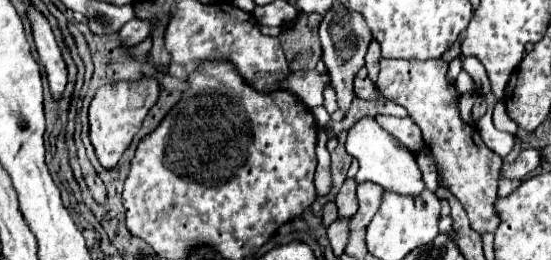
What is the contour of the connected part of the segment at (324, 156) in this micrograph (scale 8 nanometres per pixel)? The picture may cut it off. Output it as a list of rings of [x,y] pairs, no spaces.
[[[323,129],[318,130],[316,145],[317,167],[314,175],[314,184],[318,196],[325,197],[332,188],[330,168],[330,153],[326,149],[329,137]]]

